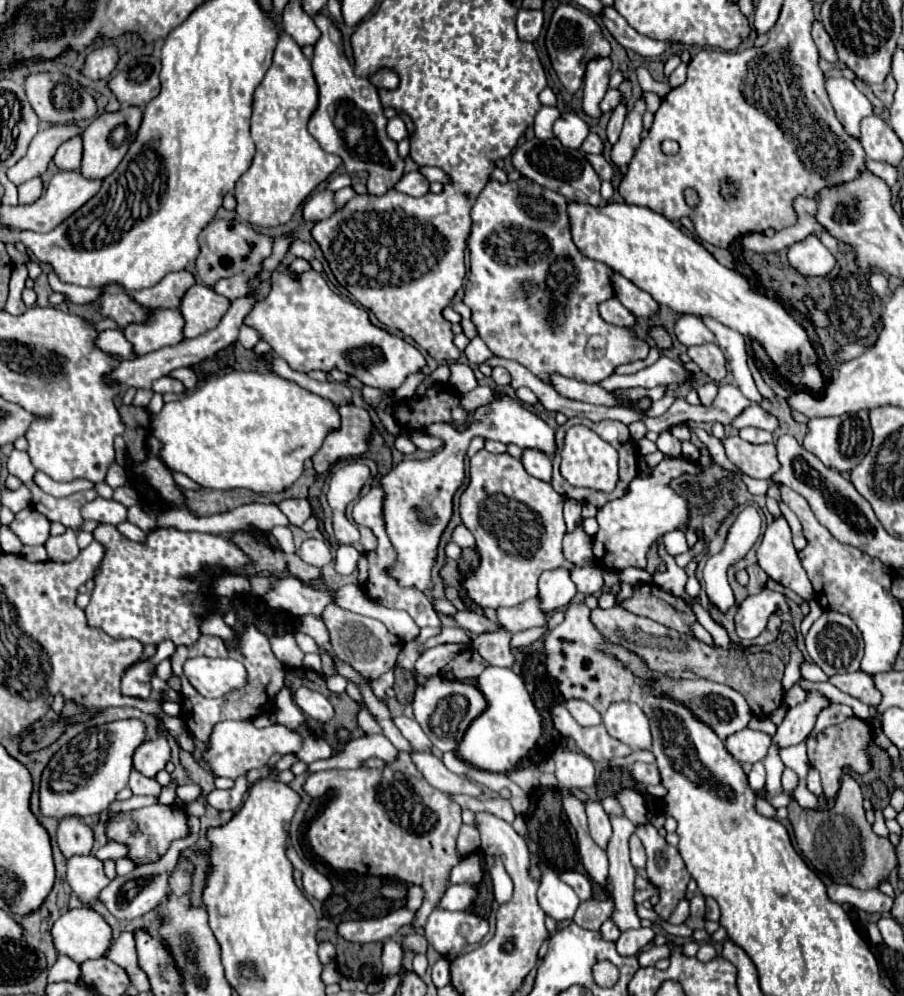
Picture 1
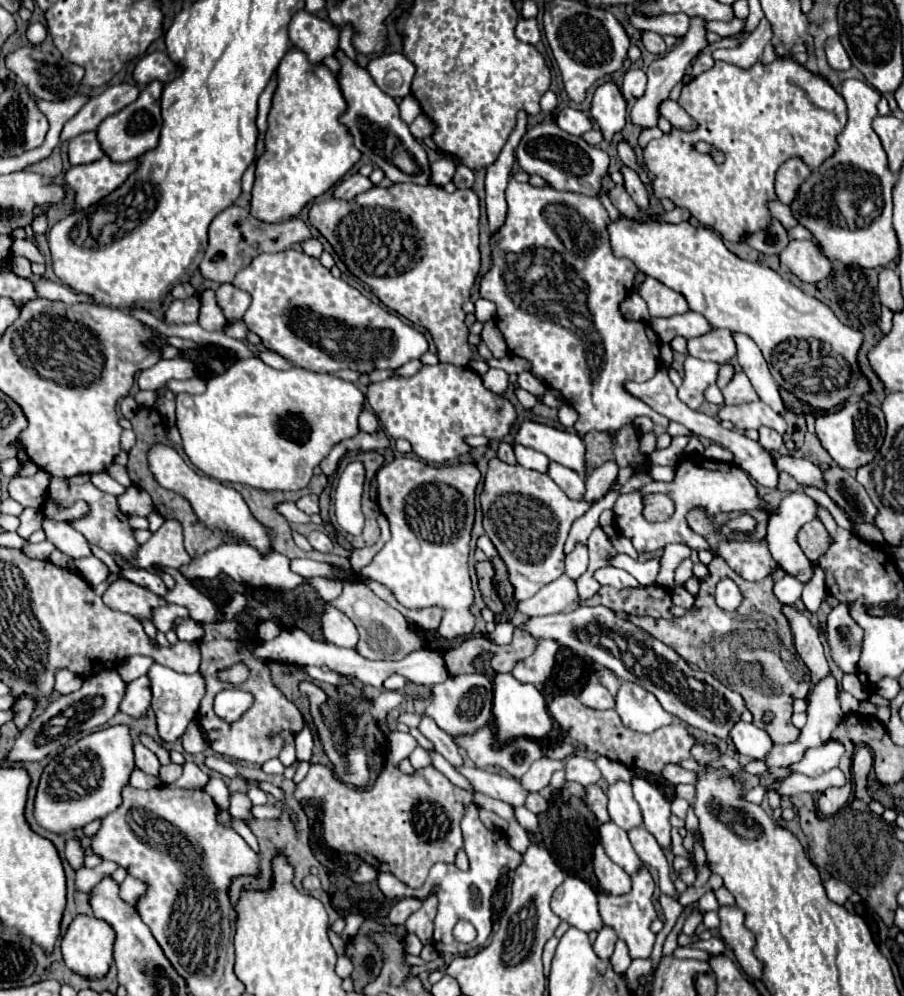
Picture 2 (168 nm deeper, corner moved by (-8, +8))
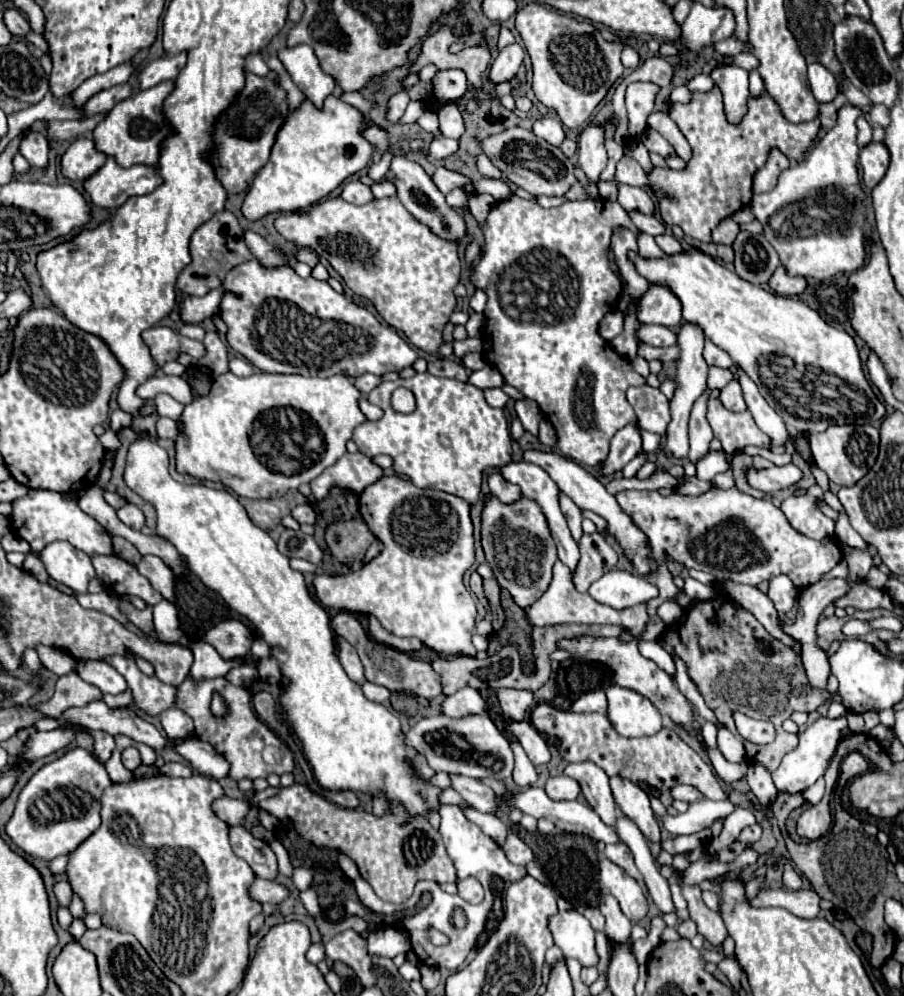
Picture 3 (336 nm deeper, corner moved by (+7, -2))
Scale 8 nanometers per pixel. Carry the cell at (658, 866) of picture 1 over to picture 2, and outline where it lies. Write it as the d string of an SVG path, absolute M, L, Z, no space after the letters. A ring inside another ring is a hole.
M632 775L634 799L642 809L644 827L656 837L660 847L670 847L670 801L646 779Z

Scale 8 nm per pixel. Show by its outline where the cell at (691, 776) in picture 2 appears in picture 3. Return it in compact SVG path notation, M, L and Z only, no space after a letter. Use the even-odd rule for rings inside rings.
M675 785L669 791L671 791L671 797L673 799L681 799L681 801L687 801L687 803L693 803L693 801L701 801L703 799L703 795L697 789L693 789L691 785Z

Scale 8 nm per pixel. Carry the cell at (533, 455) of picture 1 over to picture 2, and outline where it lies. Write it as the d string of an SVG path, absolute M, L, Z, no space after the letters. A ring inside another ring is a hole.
M552 463L552 467L548 467L548 475L570 499L574 499L574 501L584 499L586 485L584 485L584 479L580 479L580 475L576 475L576 471L568 471L568 467L560 467L558 463Z

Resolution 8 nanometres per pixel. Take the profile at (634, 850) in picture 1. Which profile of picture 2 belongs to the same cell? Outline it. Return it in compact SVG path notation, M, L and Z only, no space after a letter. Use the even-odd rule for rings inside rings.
M636 827L636 829L630 829L630 831L628 831L628 839L630 839L634 851L638 853L638 857L640 857L646 865L650 865L650 867L654 867L654 869L658 871L658 886L661 893L678 899L679 894L670 878L668 861L666 861L666 857L664 857L664 851L660 849L658 841L654 839L654 835L648 833L644 827Z

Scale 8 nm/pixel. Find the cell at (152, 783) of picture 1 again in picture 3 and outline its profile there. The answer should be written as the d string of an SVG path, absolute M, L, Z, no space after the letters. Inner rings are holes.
M127 747L127 749L121 753L121 761L123 761L123 765L125 765L129 771L135 771L135 769L141 765L139 751L137 751L135 747Z

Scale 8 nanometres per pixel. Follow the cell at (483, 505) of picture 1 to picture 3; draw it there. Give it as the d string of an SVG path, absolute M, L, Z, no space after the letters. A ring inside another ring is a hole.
M487 493L481 511L481 547L495 579L511 593L519 607L529 607L547 589L555 563L555 545L537 501L521 495L517 505L501 505L493 493Z

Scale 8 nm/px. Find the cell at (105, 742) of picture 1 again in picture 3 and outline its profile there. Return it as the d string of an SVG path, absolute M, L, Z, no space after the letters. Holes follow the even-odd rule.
M77 747L63 757L43 765L29 783L21 789L11 821L5 831L11 841L25 853L51 861L59 855L71 853L101 825L99 797L111 779L105 765L87 749Z

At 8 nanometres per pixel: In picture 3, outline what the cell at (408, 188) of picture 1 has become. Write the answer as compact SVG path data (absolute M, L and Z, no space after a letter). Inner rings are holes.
M437 167L437 171L431 175L433 183L441 189L441 193L449 193L451 189L457 189L457 187L463 187L463 185L471 185L469 179L465 179L463 175L455 173L455 171L449 171L445 167Z

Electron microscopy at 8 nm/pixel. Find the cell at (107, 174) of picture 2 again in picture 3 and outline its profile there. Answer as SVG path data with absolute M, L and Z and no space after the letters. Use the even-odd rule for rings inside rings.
M107 157L105 165L83 181L83 189L91 197L91 203L103 209L117 209L131 195L147 195L157 185L161 177L153 167L133 165L129 169L119 167L113 157Z

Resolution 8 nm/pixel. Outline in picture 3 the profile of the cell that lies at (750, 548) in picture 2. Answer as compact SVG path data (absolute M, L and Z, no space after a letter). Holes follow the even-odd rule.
M711 487L701 495L683 495L683 493L659 495L657 491L621 491L615 497L621 509L625 509L625 513L633 517L633 523L649 537L649 545L653 545L653 557L657 557L657 561L667 557L685 565L687 569L699 569L711 573L717 577L717 581L729 579L757 587L765 579L769 581L777 575L787 575L795 583L795 587L803 589L807 585L817 583L821 575L833 569L841 559L841 549L837 539L827 537L825 541L815 541L801 535L787 523L779 507L775 507L767 499L755 499L739 491L737 487L731 489Z

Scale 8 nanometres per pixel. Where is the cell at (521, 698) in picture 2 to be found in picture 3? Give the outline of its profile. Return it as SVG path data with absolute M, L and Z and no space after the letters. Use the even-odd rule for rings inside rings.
M505 717L505 721L507 721L509 733L521 743L521 747L525 749L527 757L531 759L531 763L535 767L543 765L543 763L547 763L551 759L549 747L545 743L543 735L529 721L509 721L507 717Z

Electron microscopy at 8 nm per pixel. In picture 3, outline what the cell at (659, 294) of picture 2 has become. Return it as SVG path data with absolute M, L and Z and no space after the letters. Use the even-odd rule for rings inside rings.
M649 285L649 289L637 301L637 319L641 325L665 325L675 327L681 323L681 303L665 287Z

